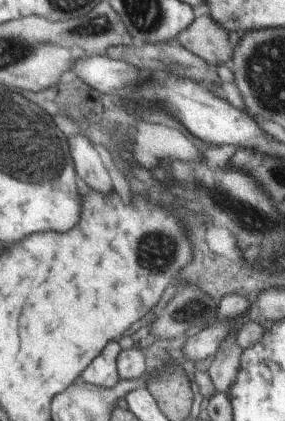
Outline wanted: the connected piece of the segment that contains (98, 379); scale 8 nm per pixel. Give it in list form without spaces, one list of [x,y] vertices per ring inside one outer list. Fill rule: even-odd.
[[[108,341],[102,351],[82,370],[84,383],[110,389],[120,380],[116,371],[116,357],[121,351],[117,341]]]

